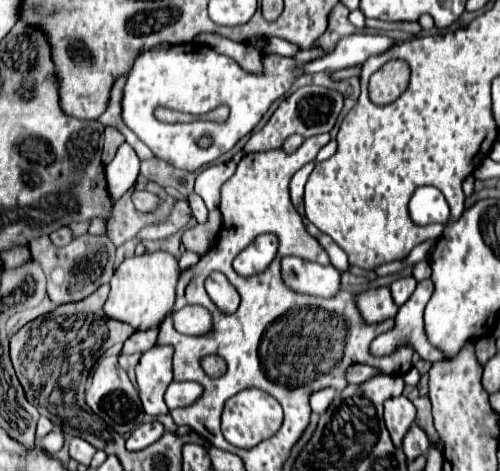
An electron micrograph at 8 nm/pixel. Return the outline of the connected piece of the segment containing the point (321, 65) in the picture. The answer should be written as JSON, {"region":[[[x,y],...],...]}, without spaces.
{"region":[[[364,33],[346,35],[326,55],[300,65],[300,71],[320,73],[320,71],[336,71],[336,69],[362,65],[368,57],[378,55],[378,53],[390,49],[392,45],[394,45],[394,41],[384,35],[364,35]]]}

